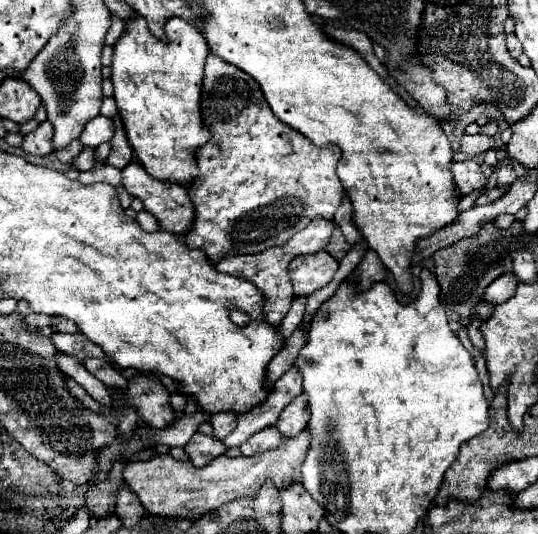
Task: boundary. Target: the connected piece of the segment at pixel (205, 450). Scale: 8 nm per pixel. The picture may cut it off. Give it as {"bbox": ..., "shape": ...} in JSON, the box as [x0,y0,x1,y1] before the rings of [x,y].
{"bbox":[185,432,227,468],"shape":[[[195,432],[193,438],[191,438],[191,440],[187,442],[187,446],[185,446],[185,452],[189,454],[189,460],[191,460],[195,466],[201,468],[201,466],[209,464],[213,458],[225,454],[227,448],[225,448],[225,444],[223,444],[221,440]]]}

